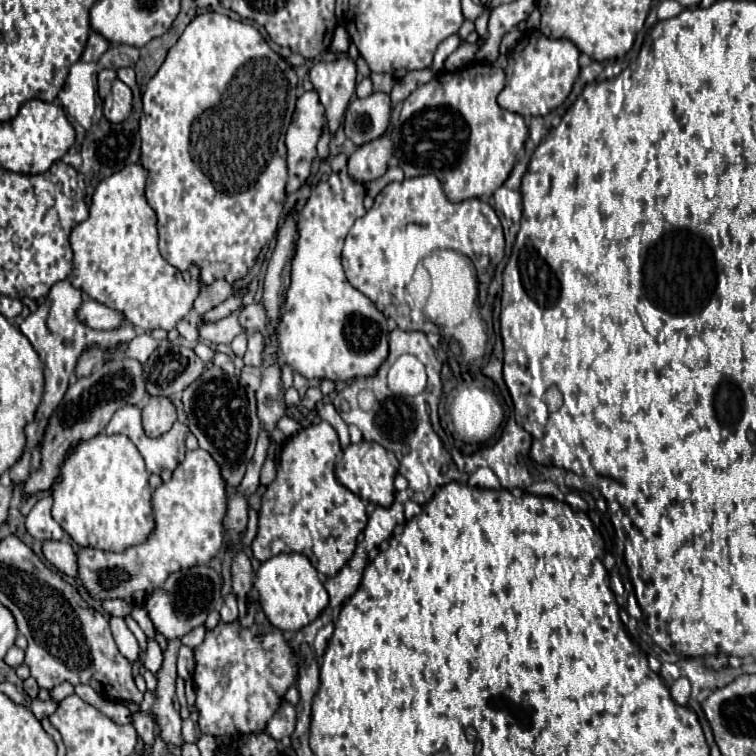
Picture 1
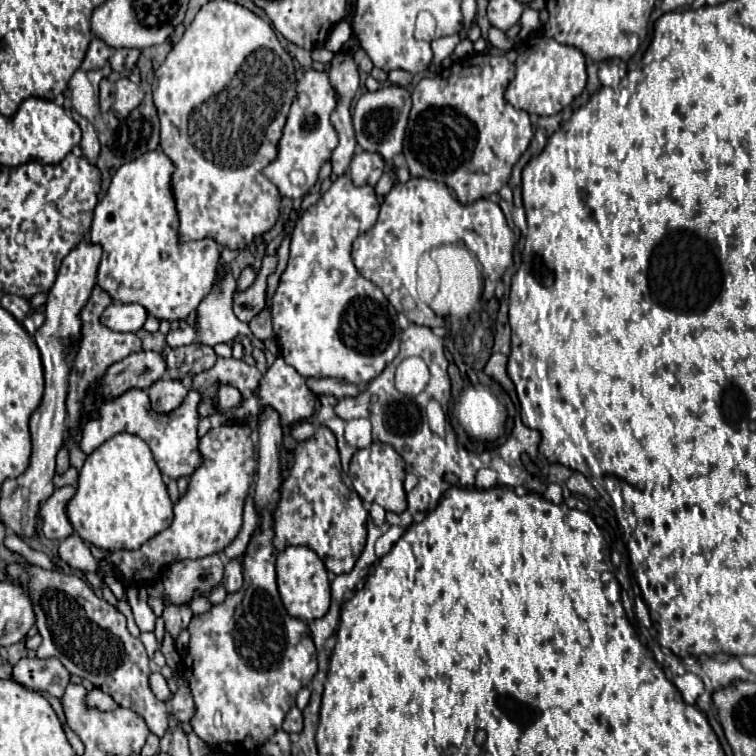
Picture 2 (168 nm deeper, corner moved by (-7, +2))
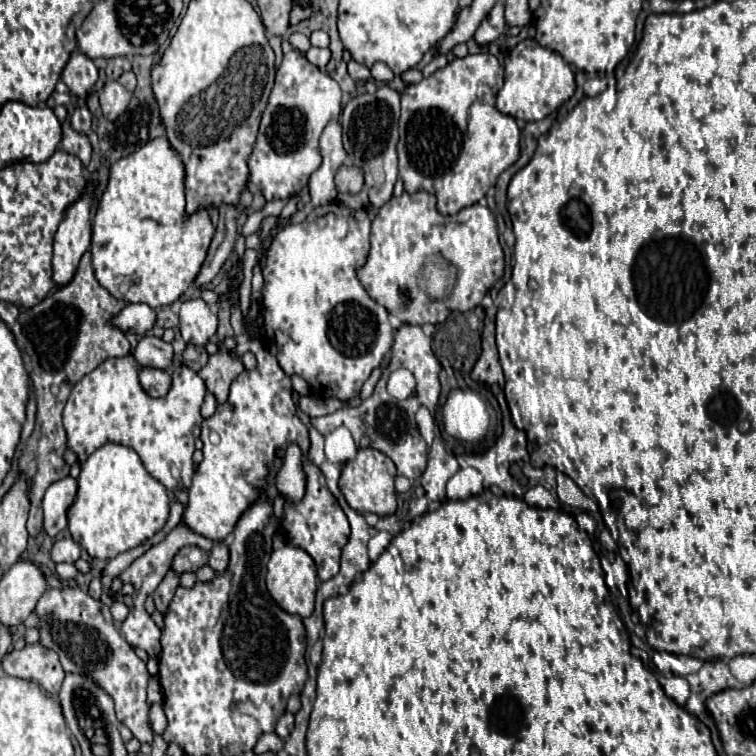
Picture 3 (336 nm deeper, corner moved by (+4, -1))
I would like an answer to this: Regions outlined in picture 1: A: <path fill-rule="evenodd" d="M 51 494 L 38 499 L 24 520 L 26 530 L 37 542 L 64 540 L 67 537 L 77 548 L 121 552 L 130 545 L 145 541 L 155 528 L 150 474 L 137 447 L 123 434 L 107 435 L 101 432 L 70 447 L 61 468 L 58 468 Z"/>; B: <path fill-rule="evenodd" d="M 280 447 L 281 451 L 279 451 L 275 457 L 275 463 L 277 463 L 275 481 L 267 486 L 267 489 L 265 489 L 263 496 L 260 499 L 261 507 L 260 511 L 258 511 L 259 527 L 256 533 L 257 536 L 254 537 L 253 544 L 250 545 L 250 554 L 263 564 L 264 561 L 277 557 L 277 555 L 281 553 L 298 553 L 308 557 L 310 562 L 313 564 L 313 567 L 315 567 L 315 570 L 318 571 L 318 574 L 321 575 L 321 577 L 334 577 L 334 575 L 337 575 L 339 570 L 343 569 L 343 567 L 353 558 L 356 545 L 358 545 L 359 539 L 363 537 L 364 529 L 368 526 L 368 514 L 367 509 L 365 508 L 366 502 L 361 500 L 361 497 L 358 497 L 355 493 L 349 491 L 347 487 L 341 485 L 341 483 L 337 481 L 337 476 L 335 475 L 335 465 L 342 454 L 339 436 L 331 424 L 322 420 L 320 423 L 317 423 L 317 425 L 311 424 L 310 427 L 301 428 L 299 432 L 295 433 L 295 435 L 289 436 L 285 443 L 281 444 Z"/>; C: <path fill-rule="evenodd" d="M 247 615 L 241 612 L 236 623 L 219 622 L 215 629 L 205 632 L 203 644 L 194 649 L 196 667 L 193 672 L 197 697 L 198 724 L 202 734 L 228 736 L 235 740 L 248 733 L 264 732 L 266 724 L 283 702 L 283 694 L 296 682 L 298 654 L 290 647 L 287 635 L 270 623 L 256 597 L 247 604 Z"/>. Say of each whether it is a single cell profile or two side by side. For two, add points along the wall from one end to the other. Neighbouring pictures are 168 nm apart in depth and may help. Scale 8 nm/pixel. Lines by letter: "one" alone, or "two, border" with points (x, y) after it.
A: two, border (52, 496), (52, 518), (64, 530), (67, 536)
B: one
C: one

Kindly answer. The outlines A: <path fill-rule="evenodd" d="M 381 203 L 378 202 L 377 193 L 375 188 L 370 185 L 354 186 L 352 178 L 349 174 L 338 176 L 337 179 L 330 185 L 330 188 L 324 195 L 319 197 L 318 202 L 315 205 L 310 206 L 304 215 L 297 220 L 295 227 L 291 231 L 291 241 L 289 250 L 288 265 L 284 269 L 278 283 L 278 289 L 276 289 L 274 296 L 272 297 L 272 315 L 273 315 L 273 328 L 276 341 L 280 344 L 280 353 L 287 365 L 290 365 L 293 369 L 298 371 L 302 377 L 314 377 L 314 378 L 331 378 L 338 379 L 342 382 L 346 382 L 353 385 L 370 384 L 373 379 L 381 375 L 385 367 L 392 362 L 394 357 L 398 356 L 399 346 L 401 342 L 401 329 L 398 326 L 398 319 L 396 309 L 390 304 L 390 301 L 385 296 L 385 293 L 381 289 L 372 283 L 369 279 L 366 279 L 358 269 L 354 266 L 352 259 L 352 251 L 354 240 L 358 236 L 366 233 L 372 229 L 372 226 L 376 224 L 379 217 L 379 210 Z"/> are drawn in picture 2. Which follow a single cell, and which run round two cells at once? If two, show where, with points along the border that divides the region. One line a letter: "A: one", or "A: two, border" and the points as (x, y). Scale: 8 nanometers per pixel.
A: one

